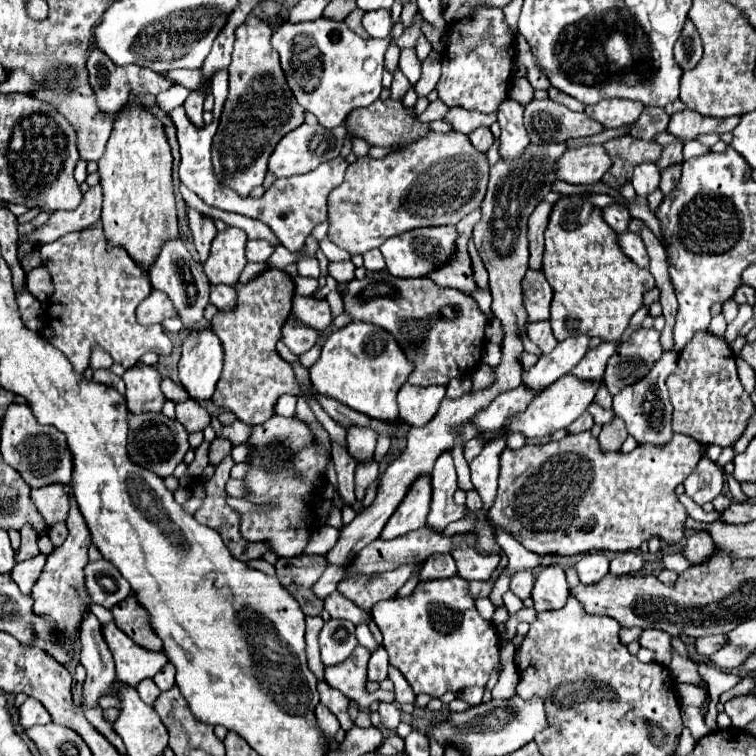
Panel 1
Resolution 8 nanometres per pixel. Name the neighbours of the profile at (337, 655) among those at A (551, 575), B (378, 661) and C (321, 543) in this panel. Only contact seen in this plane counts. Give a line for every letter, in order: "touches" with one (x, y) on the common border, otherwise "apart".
A: apart
B: apart
C: apart

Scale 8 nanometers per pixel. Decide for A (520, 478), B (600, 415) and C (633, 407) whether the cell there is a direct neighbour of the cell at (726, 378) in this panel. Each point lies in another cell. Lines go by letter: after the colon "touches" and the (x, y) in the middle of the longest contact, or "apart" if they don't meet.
A: touches (689, 436)
B: apart
C: touches (668, 393)

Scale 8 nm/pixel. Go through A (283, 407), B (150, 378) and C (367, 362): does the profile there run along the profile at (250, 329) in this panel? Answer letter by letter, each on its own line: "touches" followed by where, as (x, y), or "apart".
A: touches (280, 397)
B: apart
C: touches (350, 407)

